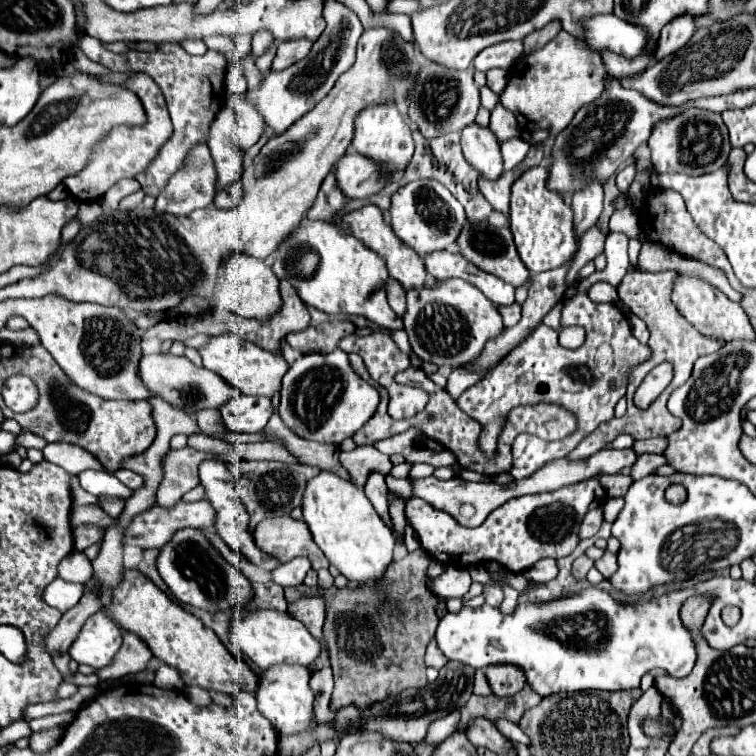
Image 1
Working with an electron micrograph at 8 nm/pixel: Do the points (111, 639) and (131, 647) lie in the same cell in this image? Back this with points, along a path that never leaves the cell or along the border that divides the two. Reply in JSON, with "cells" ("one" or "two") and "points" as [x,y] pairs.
{"cells":"two","points":[[96,671],[105,668],[108,664],[111,664],[112,660],[114,659],[114,656],[122,647],[123,634],[121,629]]}

